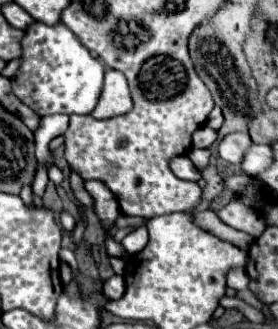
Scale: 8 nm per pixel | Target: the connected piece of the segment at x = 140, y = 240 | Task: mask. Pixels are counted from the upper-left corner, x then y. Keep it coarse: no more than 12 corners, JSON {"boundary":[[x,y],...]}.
{"boundary":[[148,231],[128,233],[122,243],[130,255],[148,243]]}

